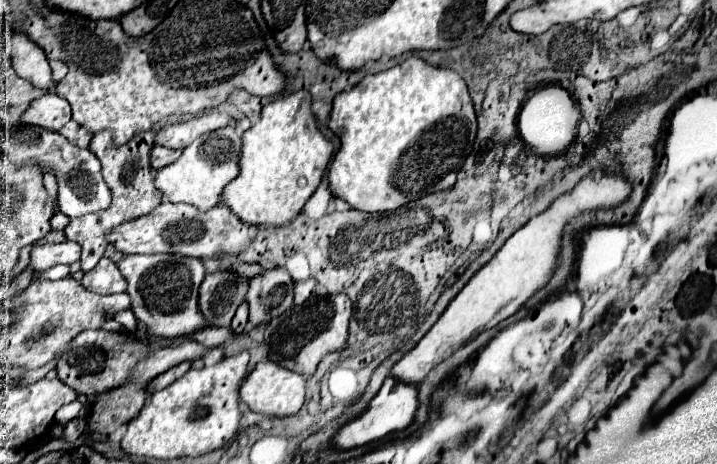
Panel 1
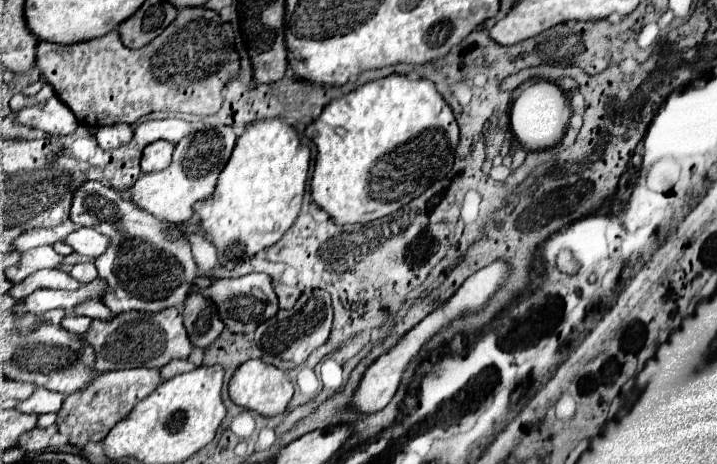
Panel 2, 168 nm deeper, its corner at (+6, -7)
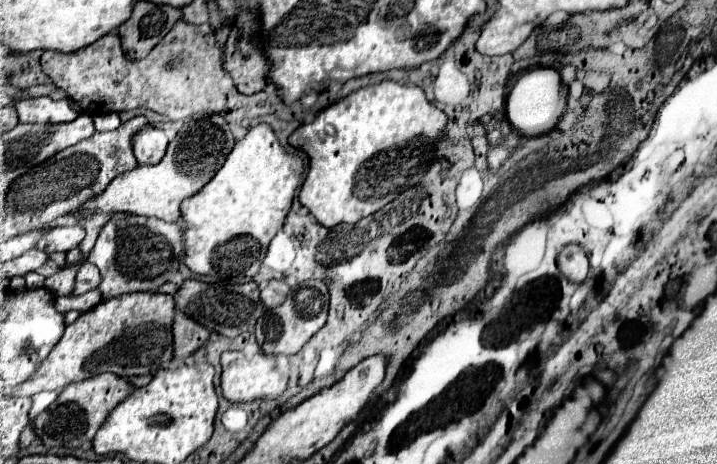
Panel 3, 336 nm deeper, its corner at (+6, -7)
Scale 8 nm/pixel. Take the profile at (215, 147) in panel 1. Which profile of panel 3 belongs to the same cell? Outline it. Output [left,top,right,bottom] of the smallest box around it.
[45,113,235,297]

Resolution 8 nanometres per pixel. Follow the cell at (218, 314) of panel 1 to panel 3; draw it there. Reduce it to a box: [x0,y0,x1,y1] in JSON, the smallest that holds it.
[173,311,211,357]

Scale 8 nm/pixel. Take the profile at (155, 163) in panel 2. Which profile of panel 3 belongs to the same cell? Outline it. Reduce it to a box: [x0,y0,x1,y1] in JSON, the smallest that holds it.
[133,127,167,165]

